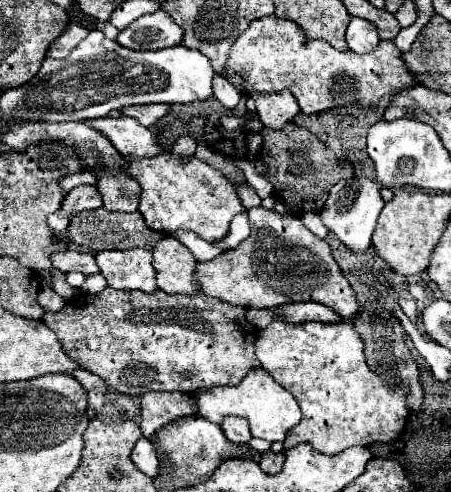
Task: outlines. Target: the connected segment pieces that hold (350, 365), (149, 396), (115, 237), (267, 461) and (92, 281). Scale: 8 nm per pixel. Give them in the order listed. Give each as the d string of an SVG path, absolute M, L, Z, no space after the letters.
M272 321L258 331L256 357L262 367L296 397L302 409L302 421L288 431L284 451L300 443L310 443L324 455L336 455L356 445L388 443L396 439L406 425L408 409L404 397L408 387L388 387L368 369L362 339L350 321L338 321L334 325L290 325Z
M146 393L142 395L140 405L140 429L146 439L152 439L162 425L176 421L180 417L198 415L196 413L196 395L194 393Z
M100 207L100 209L94 209L94 211L84 211L80 215L74 215L70 219L68 237L76 245L82 245L82 247L96 253L96 251L104 251L104 249L134 249L134 247L152 249L152 243L160 241L164 235L148 229L148 225L144 223L144 217L140 215L140 211L134 211L134 213L108 213L104 207Z
M266 451L266 453L260 457L260 469L262 469L264 473L270 473L270 475L280 473L280 469L282 469L282 465L284 465L284 459L286 459L284 451L280 451L280 453Z
M92 275L92 277L86 277L86 281L82 283L80 291L82 291L82 293L96 293L96 291L100 291L102 287L106 287L104 277L102 277L102 275Z

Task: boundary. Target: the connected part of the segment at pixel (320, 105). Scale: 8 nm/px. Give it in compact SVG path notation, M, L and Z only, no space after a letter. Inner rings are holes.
M266 15L256 21L234 41L230 57L226 61L226 67L222 75L242 93L278 93L282 89L288 89L294 93L300 109L304 115L322 113L328 109L344 107L350 103L360 105L376 105L384 97L392 97L404 89L410 89L416 85L416 77L406 69L402 61L402 53L396 47L394 41L380 41L372 53L342 53L328 45L322 39L308 39L296 23L288 19L280 19L276 15Z

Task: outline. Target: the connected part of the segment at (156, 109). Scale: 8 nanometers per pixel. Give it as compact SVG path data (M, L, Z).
M132 105L126 107L122 113L126 117L134 117L140 125L154 125L158 119L162 119L170 111L170 105Z

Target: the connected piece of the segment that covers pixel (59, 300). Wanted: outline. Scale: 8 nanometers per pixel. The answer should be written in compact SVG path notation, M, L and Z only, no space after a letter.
M42 287L38 293L38 303L46 312L60 311L64 307L64 299L50 287Z

